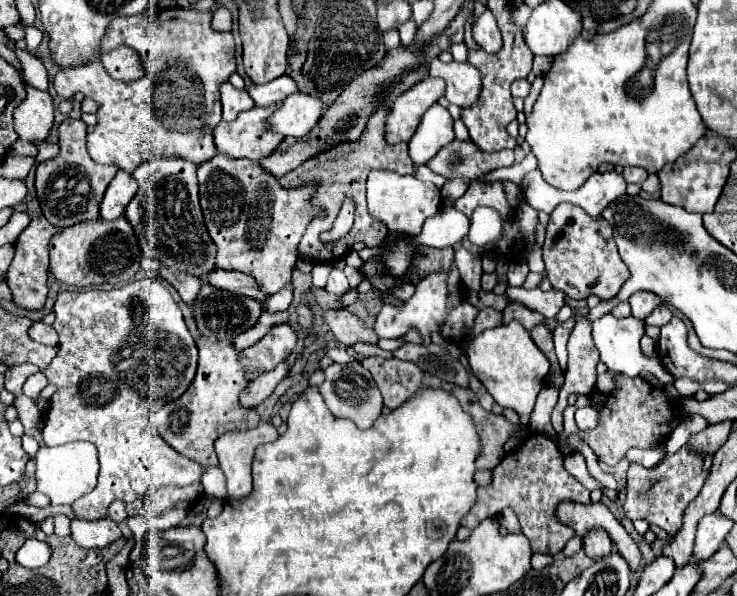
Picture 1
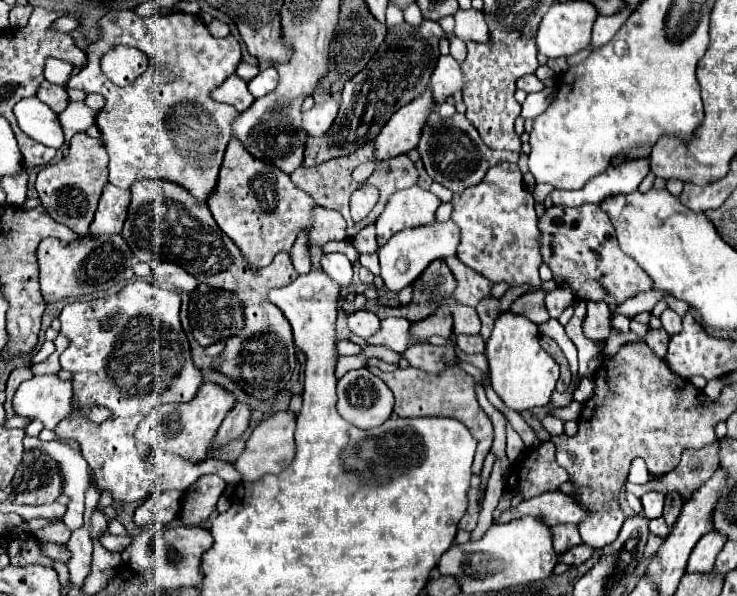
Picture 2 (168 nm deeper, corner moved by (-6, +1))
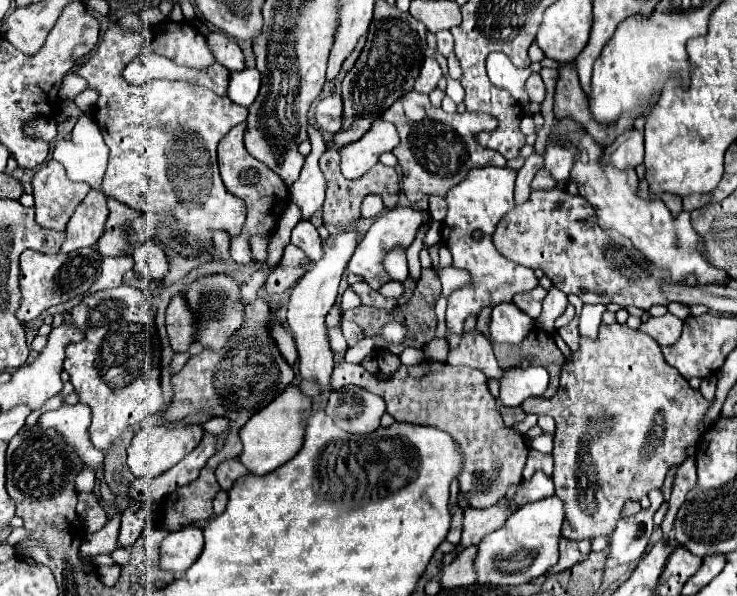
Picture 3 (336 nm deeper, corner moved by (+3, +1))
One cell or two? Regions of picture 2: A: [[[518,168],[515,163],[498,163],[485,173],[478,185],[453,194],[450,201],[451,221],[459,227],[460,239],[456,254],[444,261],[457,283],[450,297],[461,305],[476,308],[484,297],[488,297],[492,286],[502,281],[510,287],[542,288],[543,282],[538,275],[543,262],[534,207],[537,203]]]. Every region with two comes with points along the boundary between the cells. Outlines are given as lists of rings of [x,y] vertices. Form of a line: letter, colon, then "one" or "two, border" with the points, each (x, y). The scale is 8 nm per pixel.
A: two, border (455, 255), (475, 271), (494, 284)

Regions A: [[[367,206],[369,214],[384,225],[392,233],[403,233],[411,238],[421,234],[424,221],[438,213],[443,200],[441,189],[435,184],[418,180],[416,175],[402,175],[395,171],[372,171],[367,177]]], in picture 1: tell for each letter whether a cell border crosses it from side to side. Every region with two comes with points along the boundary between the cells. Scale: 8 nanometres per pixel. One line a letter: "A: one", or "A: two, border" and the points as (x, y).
A: one

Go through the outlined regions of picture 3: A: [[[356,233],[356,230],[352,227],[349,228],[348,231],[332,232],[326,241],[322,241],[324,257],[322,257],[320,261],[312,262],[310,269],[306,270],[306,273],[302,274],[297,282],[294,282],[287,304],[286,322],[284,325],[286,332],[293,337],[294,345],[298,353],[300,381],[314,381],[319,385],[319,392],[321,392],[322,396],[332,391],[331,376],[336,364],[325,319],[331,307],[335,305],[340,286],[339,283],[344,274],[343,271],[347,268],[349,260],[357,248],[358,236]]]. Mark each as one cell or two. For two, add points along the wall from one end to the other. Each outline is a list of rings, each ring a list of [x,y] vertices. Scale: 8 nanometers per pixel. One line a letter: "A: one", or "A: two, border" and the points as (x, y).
A: one

